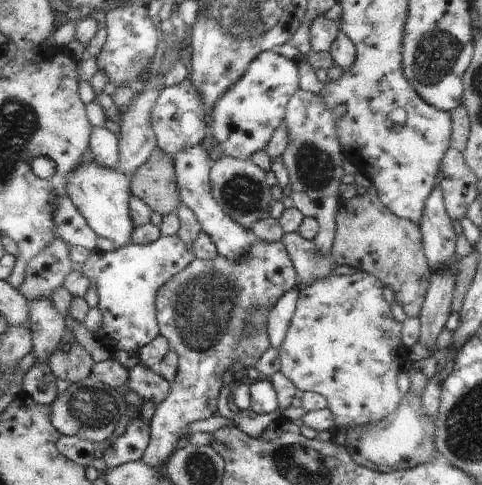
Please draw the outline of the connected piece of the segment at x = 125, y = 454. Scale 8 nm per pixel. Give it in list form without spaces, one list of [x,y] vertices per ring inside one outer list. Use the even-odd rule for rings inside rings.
[[[140,416],[132,419],[121,436],[111,440],[103,452],[103,460],[108,467],[118,467],[125,463],[141,461],[151,442],[151,424]]]

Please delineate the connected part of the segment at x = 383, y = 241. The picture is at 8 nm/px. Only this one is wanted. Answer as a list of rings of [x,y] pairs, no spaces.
[[[377,190],[342,199],[339,209],[334,248],[331,255],[339,266],[353,266],[380,277],[385,286],[395,289],[396,303],[407,316],[418,318],[423,310],[433,270],[426,256],[422,228],[417,222],[401,218],[379,198]]]

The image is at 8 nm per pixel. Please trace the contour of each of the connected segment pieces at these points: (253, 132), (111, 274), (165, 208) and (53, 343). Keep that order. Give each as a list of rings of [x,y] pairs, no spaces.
[[[265,51],[251,61],[243,78],[215,106],[210,128],[223,154],[247,160],[259,150],[265,150],[276,130],[283,124],[287,105],[299,90],[301,64],[276,51]]]
[[[162,236],[150,245],[127,245],[120,249],[94,251],[85,264],[74,263],[81,270],[98,295],[102,325],[93,334],[95,341],[110,353],[116,351],[139,352],[161,335],[158,321],[158,294],[182,270],[197,258],[194,250],[180,236]]]
[[[157,148],[151,158],[131,176],[131,195],[137,197],[163,217],[181,206],[179,180],[174,158]]]
[[[47,298],[31,300],[29,306],[31,318],[28,326],[34,335],[34,356],[41,362],[46,362],[55,350],[63,346],[61,338],[67,332],[65,318]]]

